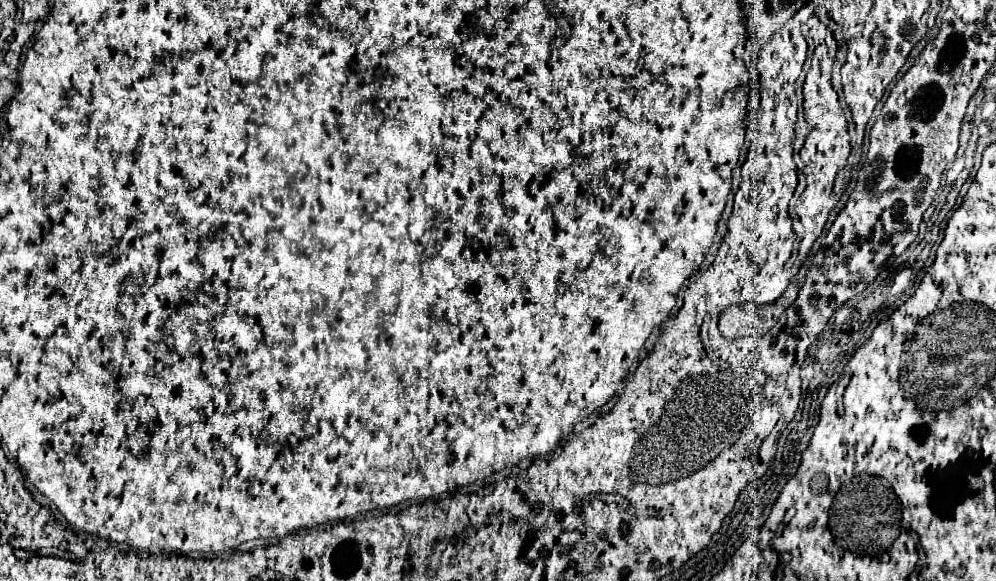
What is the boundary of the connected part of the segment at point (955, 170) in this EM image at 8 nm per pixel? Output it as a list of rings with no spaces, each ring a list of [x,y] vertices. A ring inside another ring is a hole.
[[[972,130],[969,141],[965,140],[965,146],[963,146],[963,148],[961,148],[961,144],[959,144],[955,161],[952,162],[950,167],[944,173],[942,181],[944,186],[942,186],[942,188],[947,188],[948,194],[946,202],[943,205],[945,208],[939,212],[939,216],[941,216],[943,220],[945,220],[947,214],[952,211],[963,184],[973,172],[974,156],[978,139],[978,130]]]

